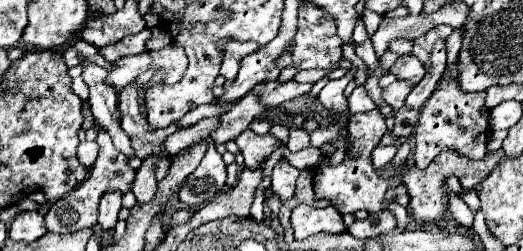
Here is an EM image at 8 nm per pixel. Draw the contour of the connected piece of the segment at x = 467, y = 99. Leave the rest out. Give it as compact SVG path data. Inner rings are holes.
M443 78L433 96L421 108L415 128L415 166L425 168L439 152L453 150L471 160L483 160L487 154L489 110L485 108L485 92L465 94L457 88L455 78Z

